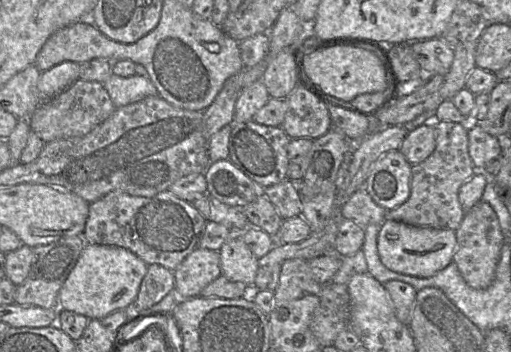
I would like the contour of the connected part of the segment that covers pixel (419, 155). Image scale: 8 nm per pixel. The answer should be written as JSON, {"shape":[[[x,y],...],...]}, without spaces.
{"shape":[[[434,122],[410,130],[401,143],[399,151],[406,160],[415,165],[428,158],[436,147]]]}

